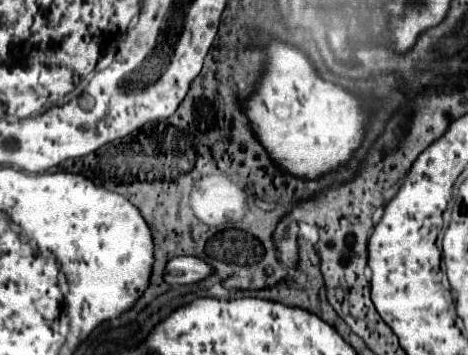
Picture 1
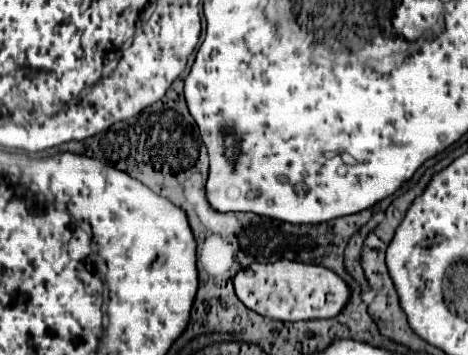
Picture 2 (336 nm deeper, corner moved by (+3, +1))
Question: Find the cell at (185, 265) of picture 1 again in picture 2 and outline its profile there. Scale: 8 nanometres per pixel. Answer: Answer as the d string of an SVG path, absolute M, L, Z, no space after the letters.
M287 259L267 265L253 263L251 267L235 275L233 285L237 297L245 303L245 307L277 321L309 321L337 317L351 297L349 285L335 271L321 265L309 265Z

